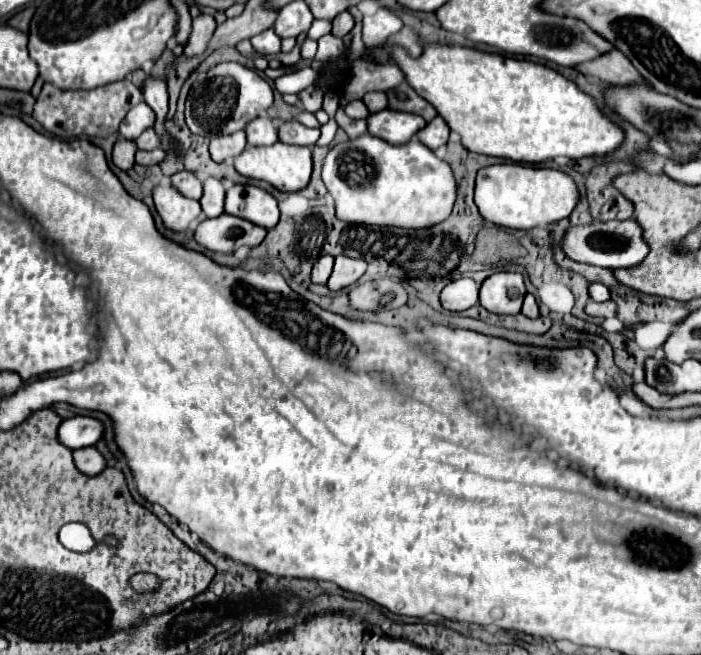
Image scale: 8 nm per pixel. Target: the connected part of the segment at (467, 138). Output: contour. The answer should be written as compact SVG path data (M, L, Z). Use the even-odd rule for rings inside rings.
M426 44L420 58L394 48L394 62L402 68L406 82L462 136L470 152L540 164L556 156L574 160L606 156L624 144L624 128L612 122L590 94L548 66L440 44Z

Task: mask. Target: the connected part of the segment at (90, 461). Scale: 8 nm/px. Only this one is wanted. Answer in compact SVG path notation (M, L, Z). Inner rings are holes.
M80 448L80 450L74 450L72 454L78 470L84 474L94 476L106 468L106 458L96 448Z

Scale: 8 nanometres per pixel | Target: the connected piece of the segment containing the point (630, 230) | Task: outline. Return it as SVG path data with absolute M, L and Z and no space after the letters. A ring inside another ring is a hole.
M614 220L614 222L592 222L586 226L574 226L568 230L562 248L566 256L576 262L586 262L602 268L634 268L638 266L644 256L648 256L650 246L644 240L642 226L636 220Z

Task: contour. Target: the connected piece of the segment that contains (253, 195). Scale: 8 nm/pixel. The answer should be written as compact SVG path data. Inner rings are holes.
M236 184L226 192L226 206L228 214L240 216L250 220L262 228L274 228L280 218L276 198L266 192L264 188L250 186L250 184Z

